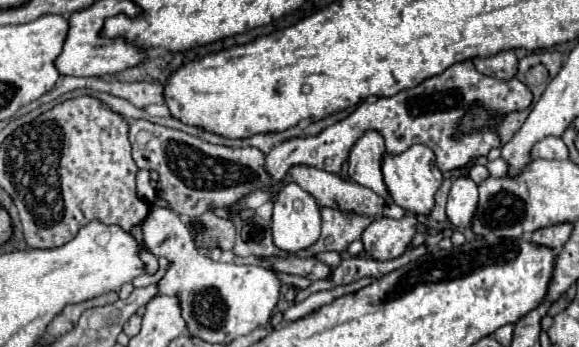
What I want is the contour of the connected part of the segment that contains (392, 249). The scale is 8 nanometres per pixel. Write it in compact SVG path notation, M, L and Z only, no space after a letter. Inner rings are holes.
M413 213L405 215L403 219L375 219L361 237L365 253L379 261L403 255L411 247L413 235L417 233L417 223L419 221Z

